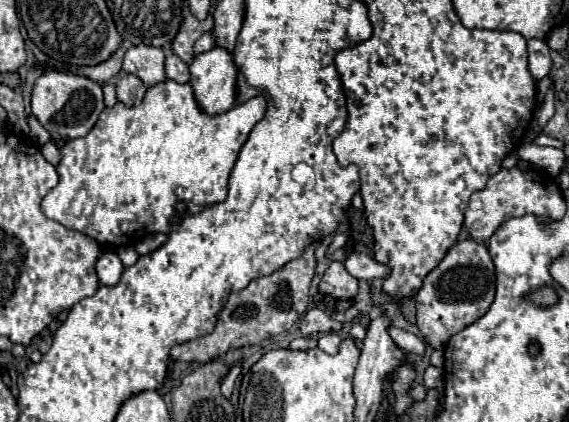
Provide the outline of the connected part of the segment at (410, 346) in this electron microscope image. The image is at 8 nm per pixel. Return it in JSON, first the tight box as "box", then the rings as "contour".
{"box":[388,316,424,354],"contour":[[[392,316],[390,328],[388,328],[388,334],[392,336],[392,340],[394,340],[402,350],[412,352],[412,354],[424,354],[424,342],[422,342],[422,338],[414,336],[414,334],[402,330],[402,328],[398,328],[396,322],[394,322],[394,316]]]}

